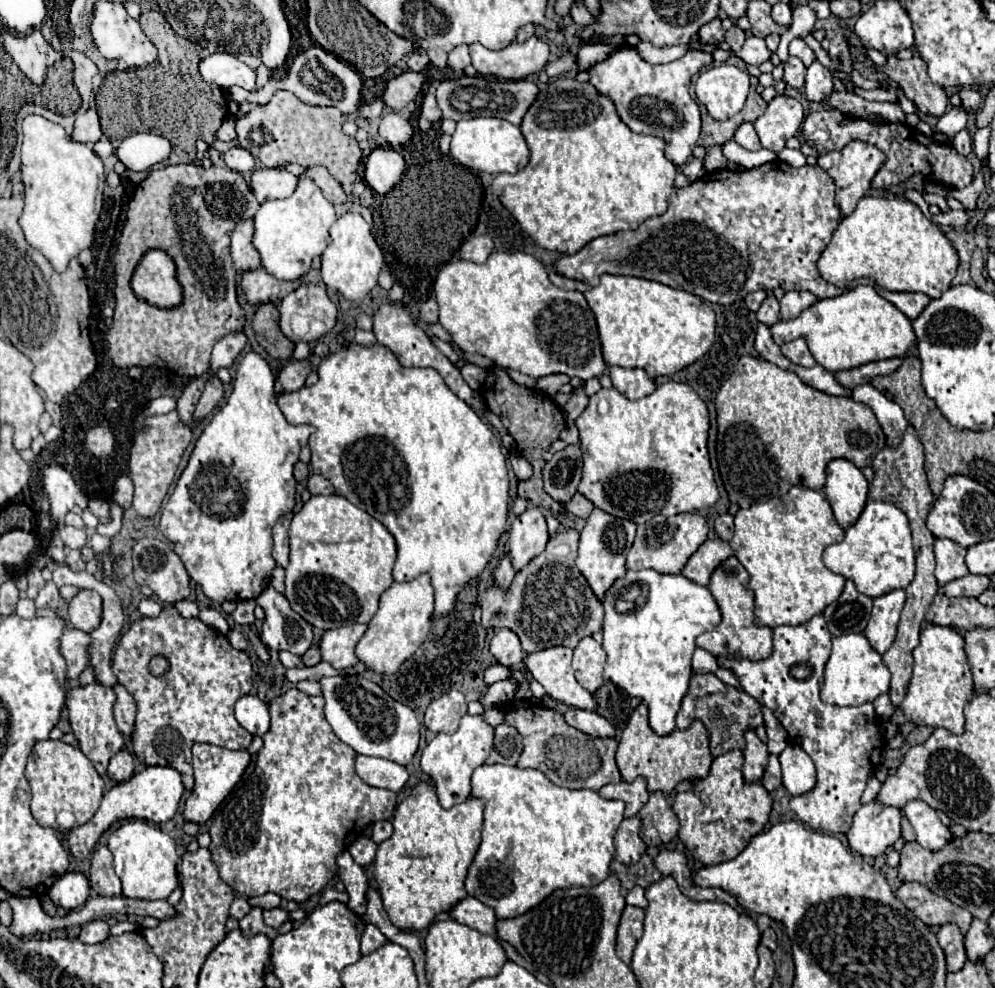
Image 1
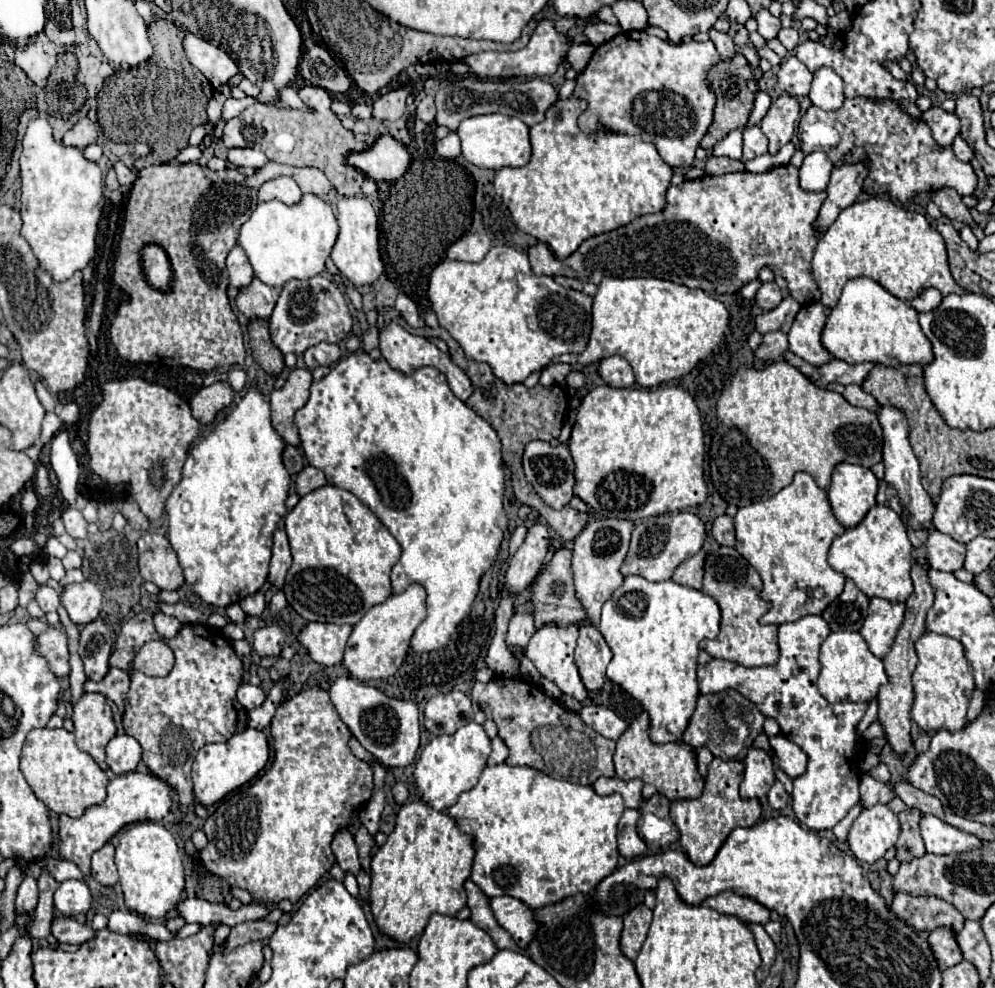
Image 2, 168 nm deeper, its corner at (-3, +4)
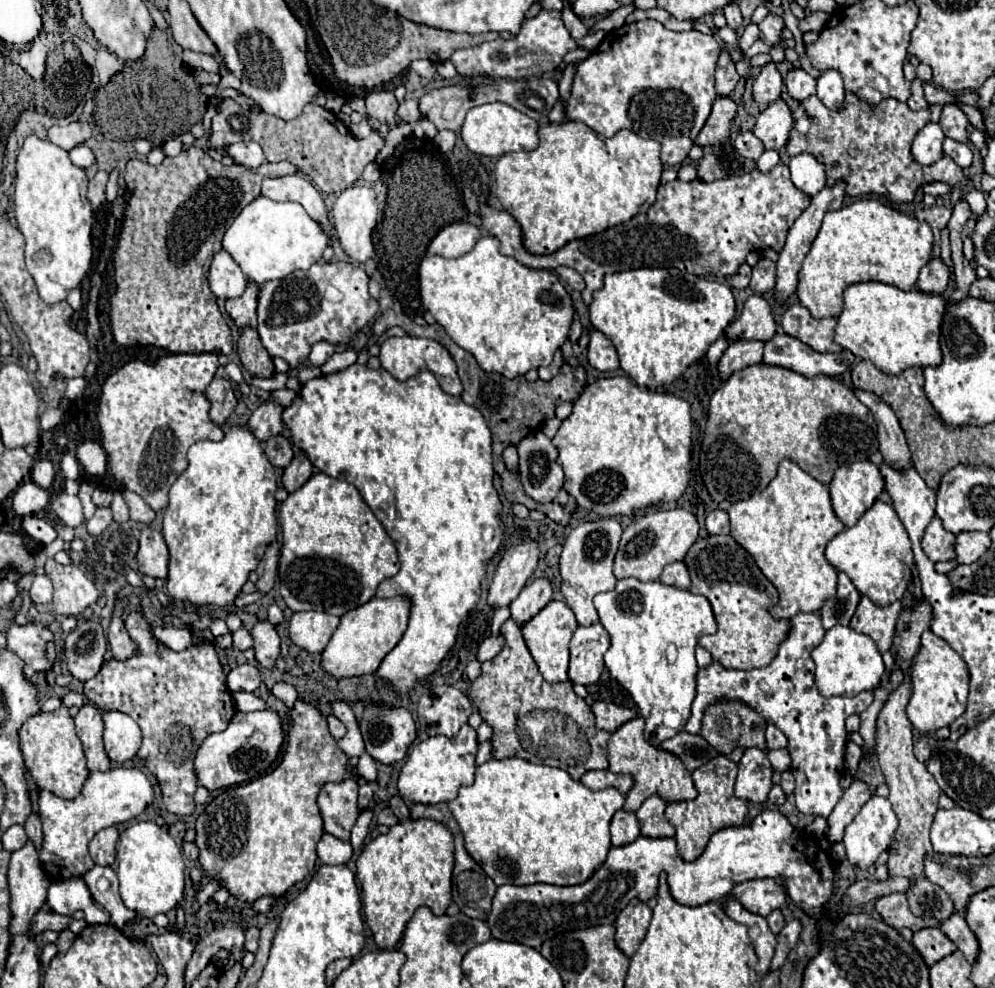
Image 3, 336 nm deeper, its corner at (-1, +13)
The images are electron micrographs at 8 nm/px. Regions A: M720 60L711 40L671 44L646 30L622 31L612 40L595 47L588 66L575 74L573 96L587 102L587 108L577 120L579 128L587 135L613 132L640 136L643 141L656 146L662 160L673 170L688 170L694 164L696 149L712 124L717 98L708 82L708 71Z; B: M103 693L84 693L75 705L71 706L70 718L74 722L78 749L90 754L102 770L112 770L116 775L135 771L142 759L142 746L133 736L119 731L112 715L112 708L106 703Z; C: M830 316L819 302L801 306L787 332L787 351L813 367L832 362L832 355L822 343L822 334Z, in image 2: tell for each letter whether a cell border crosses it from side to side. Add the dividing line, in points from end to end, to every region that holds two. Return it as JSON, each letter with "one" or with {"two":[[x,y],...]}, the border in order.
{"A":"one","B":{"two":[[119,731],[107,742],[104,749],[104,761],[109,767]]},"C":"one"}

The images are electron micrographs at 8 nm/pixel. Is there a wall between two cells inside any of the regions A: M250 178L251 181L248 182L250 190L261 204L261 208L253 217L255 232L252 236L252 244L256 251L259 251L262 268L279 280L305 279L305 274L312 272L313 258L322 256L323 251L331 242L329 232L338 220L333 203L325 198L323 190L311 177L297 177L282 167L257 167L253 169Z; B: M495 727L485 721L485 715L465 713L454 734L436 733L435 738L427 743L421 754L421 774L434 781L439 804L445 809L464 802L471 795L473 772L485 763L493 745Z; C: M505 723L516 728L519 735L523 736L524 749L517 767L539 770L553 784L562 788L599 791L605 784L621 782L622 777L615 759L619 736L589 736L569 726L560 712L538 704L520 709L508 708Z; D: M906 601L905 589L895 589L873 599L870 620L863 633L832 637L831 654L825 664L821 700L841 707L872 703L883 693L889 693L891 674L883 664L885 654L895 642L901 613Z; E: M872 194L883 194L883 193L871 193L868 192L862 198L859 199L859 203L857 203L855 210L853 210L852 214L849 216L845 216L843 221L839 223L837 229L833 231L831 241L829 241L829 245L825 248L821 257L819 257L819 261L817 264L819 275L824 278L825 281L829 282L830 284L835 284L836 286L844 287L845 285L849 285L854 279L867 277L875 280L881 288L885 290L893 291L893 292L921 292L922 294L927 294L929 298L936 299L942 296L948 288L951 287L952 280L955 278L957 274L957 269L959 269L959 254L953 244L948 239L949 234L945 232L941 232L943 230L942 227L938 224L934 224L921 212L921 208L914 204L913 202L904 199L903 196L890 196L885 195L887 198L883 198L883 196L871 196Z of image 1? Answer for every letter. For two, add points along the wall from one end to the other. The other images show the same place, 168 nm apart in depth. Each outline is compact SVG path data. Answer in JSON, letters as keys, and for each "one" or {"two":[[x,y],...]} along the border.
{"A":{"two":[[298,177],[296,186],[290,195],[284,198],[269,199],[261,204]]},"B":"one","C":"one","D":{"two":[[862,633],[870,645],[881,654]]},"E":"one"}

